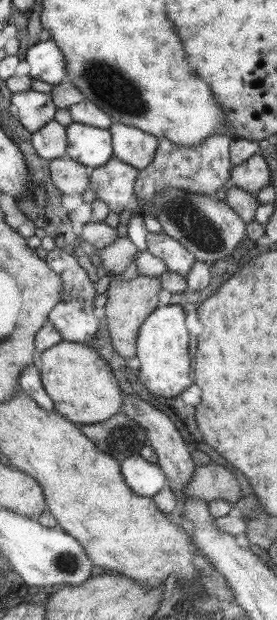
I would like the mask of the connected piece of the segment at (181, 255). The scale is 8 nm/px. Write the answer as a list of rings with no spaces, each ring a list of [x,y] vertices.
[[[148,232],[145,241],[148,253],[164,261],[163,265],[169,273],[185,276],[195,263],[193,255],[165,233]]]

